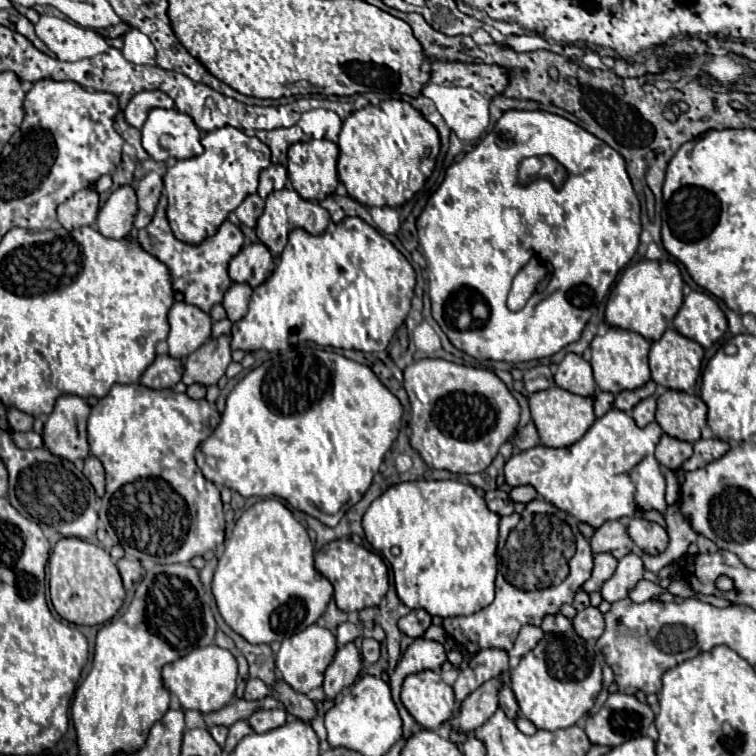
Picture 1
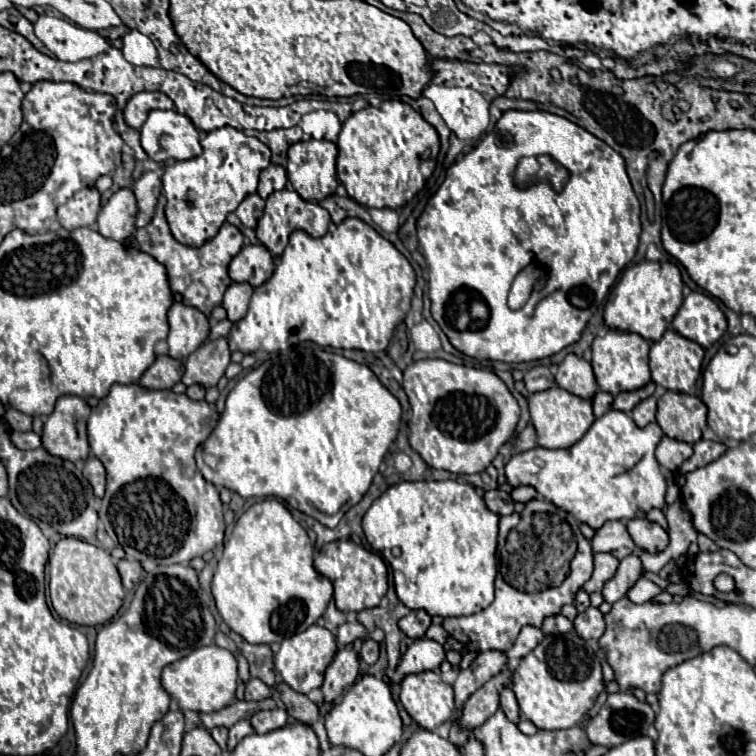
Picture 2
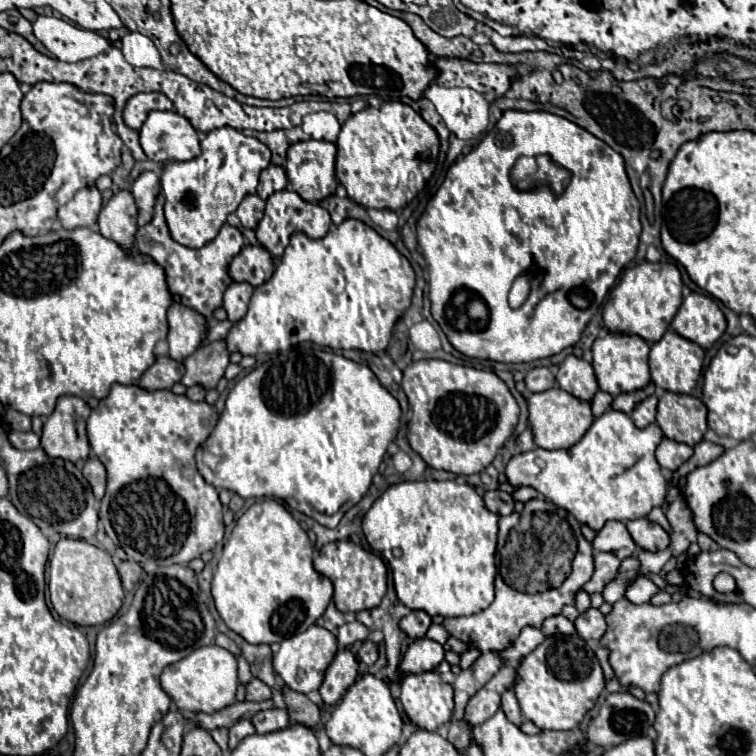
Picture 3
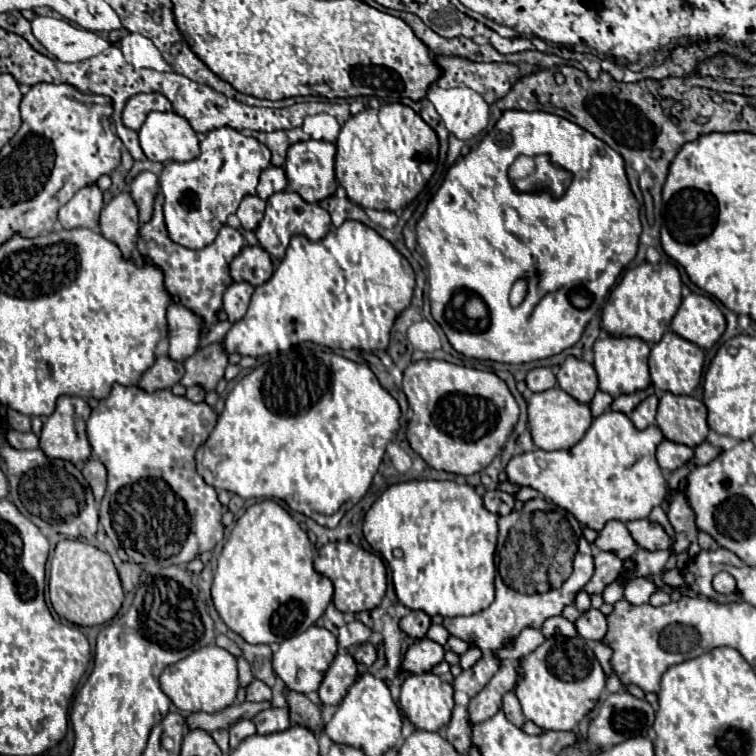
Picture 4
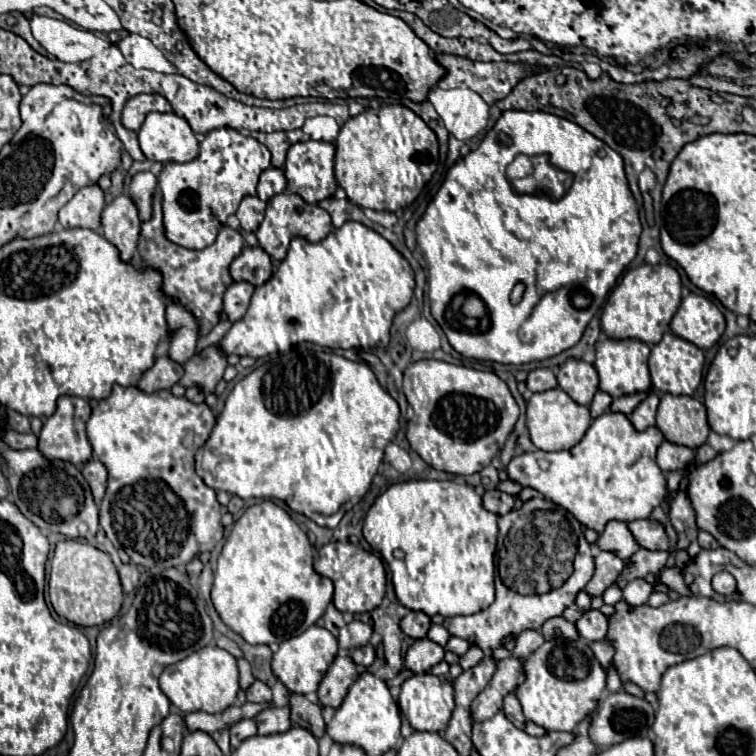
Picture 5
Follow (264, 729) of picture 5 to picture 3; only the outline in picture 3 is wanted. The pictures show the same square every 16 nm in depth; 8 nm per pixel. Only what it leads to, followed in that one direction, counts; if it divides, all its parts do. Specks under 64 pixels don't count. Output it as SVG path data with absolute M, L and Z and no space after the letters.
M272 708L272 710L262 710L256 712L250 720L256 728L256 734L268 734L274 730L282 730L288 726L288 712L286 708Z

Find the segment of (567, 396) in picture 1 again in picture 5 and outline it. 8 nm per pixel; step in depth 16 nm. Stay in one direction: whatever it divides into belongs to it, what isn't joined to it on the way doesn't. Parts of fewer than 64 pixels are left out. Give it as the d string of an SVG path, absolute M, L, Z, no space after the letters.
M560 388L532 394L532 398L528 400L528 430L534 446L540 450L568 450L576 446L590 424L592 424L590 408L576 404Z

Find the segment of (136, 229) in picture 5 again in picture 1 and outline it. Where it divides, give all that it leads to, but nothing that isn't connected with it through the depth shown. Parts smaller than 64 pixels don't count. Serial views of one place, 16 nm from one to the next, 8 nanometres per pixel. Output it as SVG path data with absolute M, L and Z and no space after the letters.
M124 184L110 194L98 214L98 228L108 238L124 238L132 230L134 216L138 212L138 198L132 184Z

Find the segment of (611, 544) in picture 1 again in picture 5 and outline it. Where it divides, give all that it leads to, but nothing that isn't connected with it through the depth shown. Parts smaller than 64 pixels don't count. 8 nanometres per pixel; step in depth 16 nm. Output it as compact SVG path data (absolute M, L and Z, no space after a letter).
M616 520L606 524L606 528L600 532L600 536L596 540L596 546L600 550L614 552L622 560L628 560L640 548L638 542L634 540L634 536L630 534L628 526L624 522L616 522Z

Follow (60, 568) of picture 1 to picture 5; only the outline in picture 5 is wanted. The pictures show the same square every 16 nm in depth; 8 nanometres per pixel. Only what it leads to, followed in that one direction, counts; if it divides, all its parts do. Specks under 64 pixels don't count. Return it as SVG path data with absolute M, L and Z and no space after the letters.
M60 540L54 550L48 592L52 608L60 618L74 622L76 626L100 626L110 622L124 600L120 578L112 558L80 540Z

